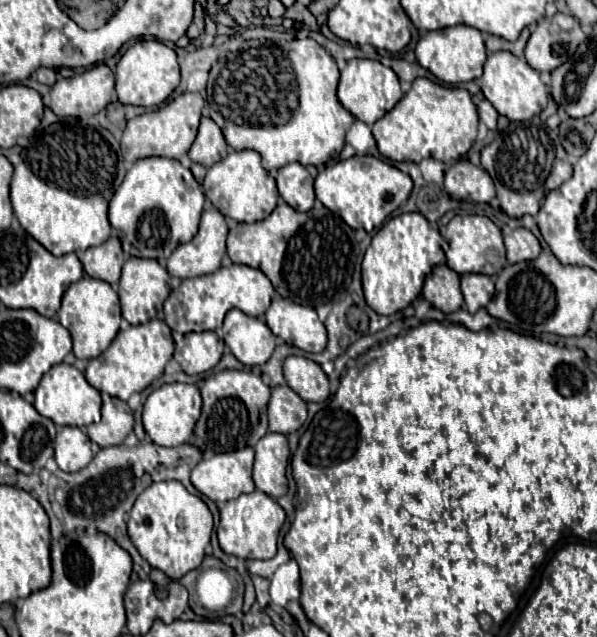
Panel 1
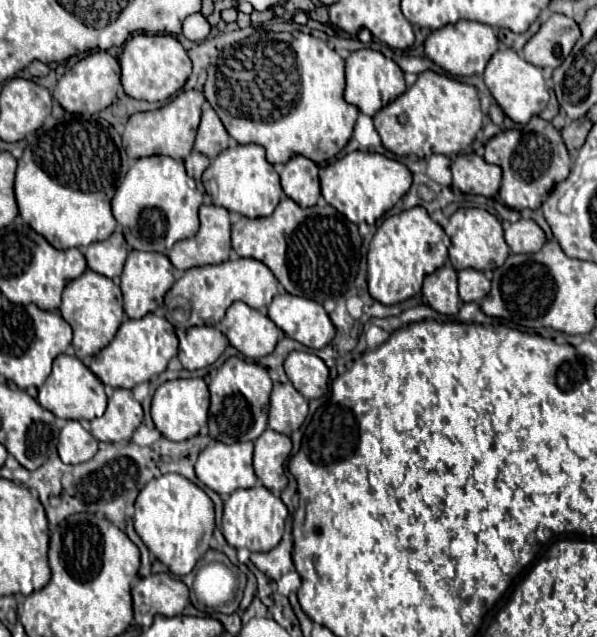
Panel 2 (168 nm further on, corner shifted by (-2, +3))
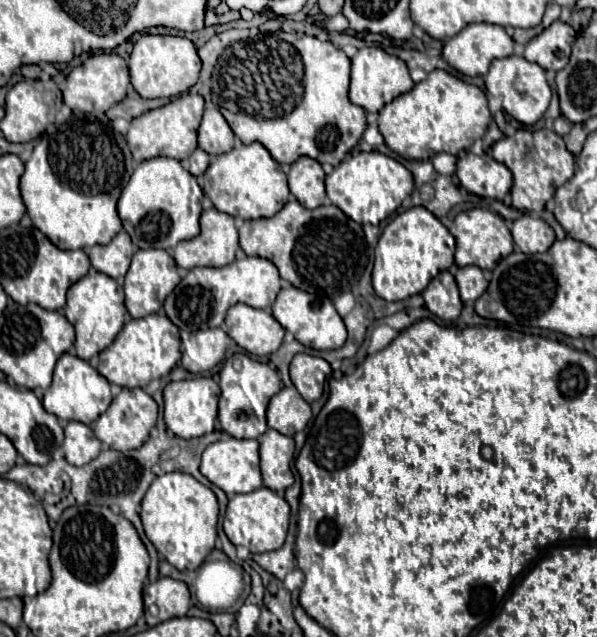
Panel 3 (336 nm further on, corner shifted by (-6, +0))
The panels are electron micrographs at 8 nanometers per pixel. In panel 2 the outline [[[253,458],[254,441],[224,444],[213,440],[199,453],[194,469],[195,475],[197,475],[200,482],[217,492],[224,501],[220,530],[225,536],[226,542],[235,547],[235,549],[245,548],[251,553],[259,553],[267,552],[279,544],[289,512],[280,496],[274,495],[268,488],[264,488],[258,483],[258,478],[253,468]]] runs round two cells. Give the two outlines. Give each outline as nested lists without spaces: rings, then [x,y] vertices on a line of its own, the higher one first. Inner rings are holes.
[[[213,440],[199,453],[194,466],[195,475],[203,485],[217,492],[224,500],[238,488],[253,488],[259,484],[253,468],[253,458],[254,441],[224,444]]]
[[[258,484],[253,488],[238,488],[224,499],[220,530],[226,542],[235,549],[245,548],[251,553],[267,552],[281,541],[289,512],[278,495]]]

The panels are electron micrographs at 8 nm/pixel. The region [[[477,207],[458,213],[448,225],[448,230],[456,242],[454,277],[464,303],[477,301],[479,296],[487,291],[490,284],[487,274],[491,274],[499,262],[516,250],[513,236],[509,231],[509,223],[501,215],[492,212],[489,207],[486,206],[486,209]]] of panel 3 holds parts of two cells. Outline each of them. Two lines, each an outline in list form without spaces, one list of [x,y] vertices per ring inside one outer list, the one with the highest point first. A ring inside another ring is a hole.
[[[486,206],[486,209],[477,209],[477,207],[458,213],[448,225],[448,230],[456,242],[455,269],[475,266],[483,272],[491,274],[499,262],[514,253],[516,246],[514,246],[511,231],[509,231],[509,223],[501,215],[492,212],[489,207]]]
[[[475,266],[455,269],[454,277],[464,303],[477,301],[490,284],[487,273]]]

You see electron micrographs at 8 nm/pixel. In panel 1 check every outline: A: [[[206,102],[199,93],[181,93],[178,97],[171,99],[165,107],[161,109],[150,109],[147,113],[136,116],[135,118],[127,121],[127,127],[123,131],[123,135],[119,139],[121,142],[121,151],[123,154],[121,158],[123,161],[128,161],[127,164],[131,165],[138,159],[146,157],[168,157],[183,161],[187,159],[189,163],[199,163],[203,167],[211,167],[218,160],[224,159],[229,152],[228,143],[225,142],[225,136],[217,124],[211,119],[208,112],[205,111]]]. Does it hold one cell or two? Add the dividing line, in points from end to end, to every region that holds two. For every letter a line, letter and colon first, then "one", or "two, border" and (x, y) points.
A: two, border (204, 110), (200, 116), (196, 135), (186, 157)

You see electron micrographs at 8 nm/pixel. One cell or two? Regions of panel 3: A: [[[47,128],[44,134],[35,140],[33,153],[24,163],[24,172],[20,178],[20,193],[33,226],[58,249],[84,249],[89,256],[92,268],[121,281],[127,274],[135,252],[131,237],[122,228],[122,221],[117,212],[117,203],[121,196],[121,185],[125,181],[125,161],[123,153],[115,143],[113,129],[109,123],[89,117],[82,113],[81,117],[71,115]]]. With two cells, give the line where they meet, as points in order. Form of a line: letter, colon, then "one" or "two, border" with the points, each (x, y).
A: two, border (122, 228), (108, 243), (92, 244), (83, 248)

